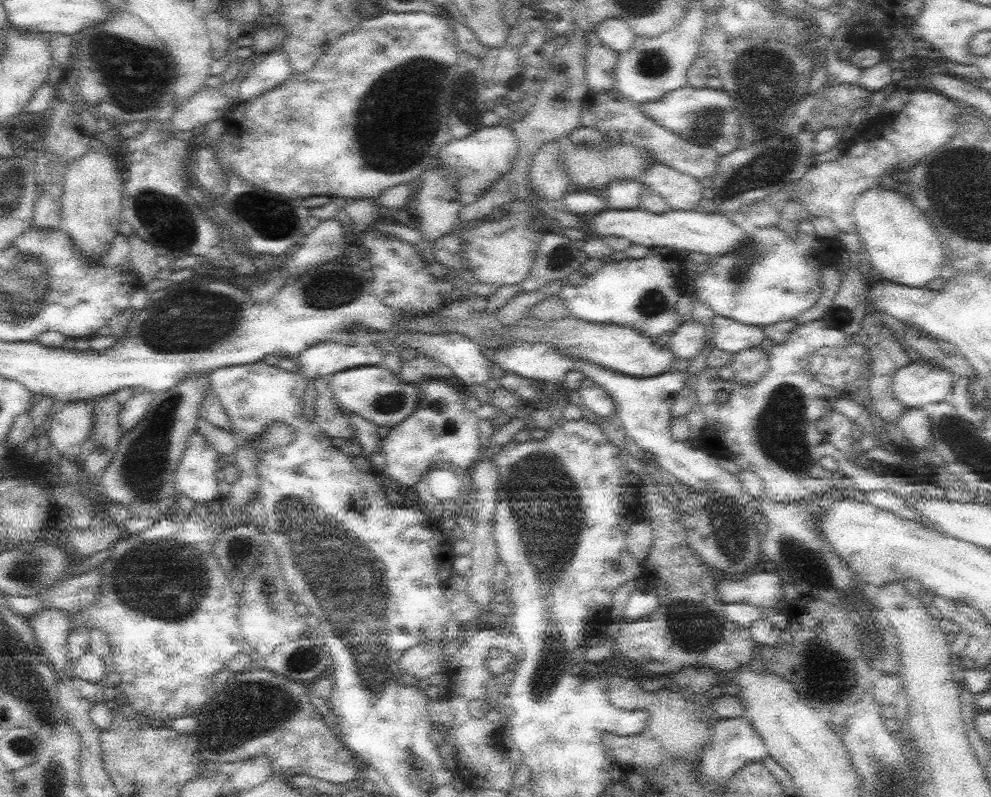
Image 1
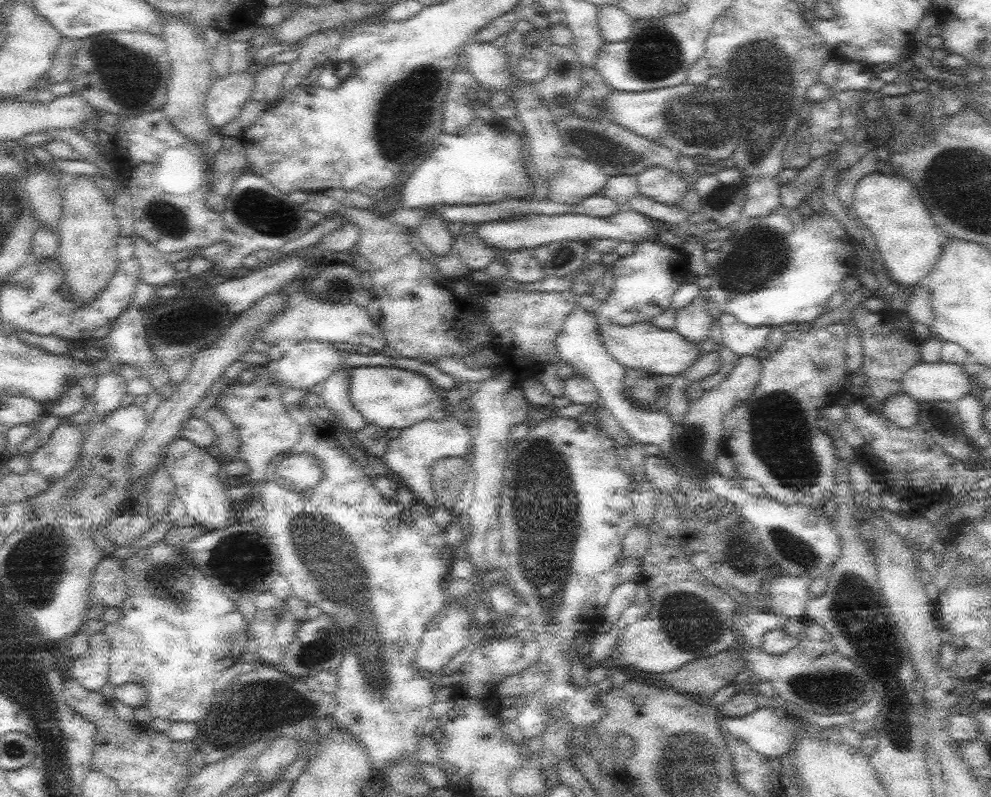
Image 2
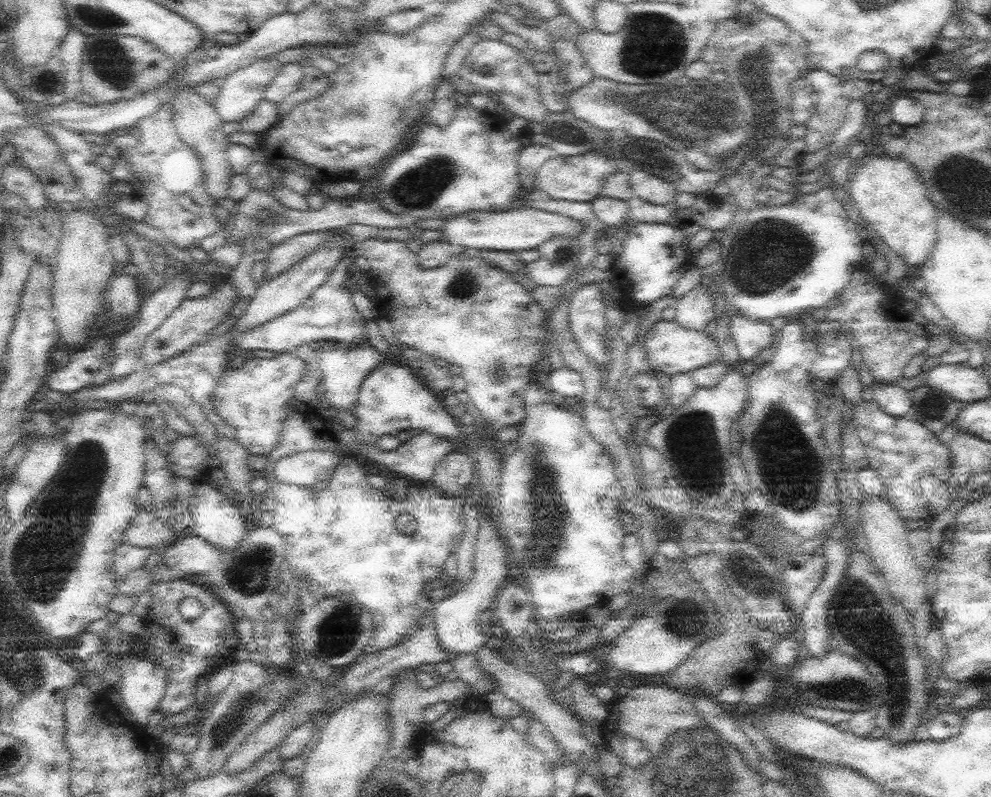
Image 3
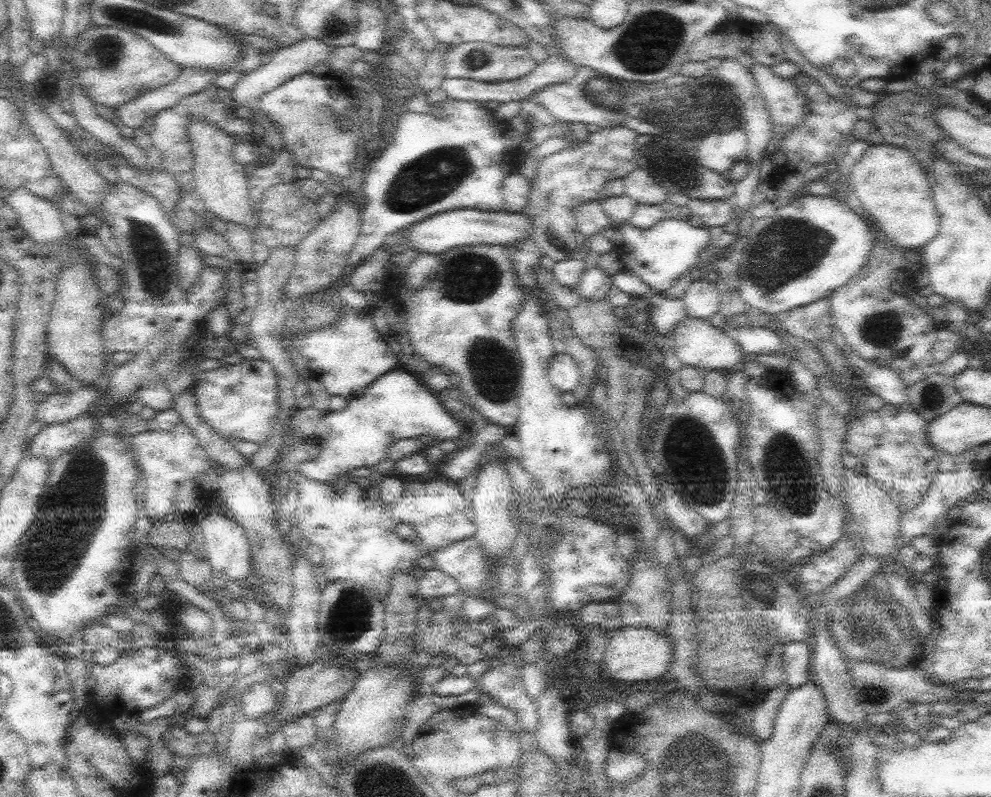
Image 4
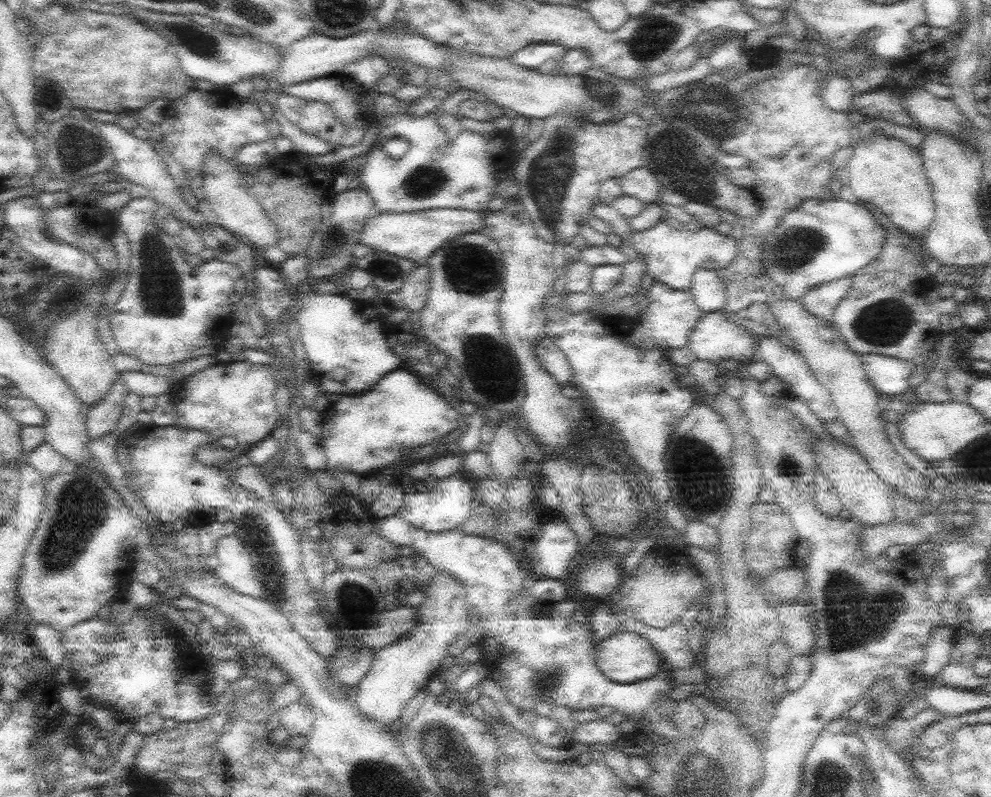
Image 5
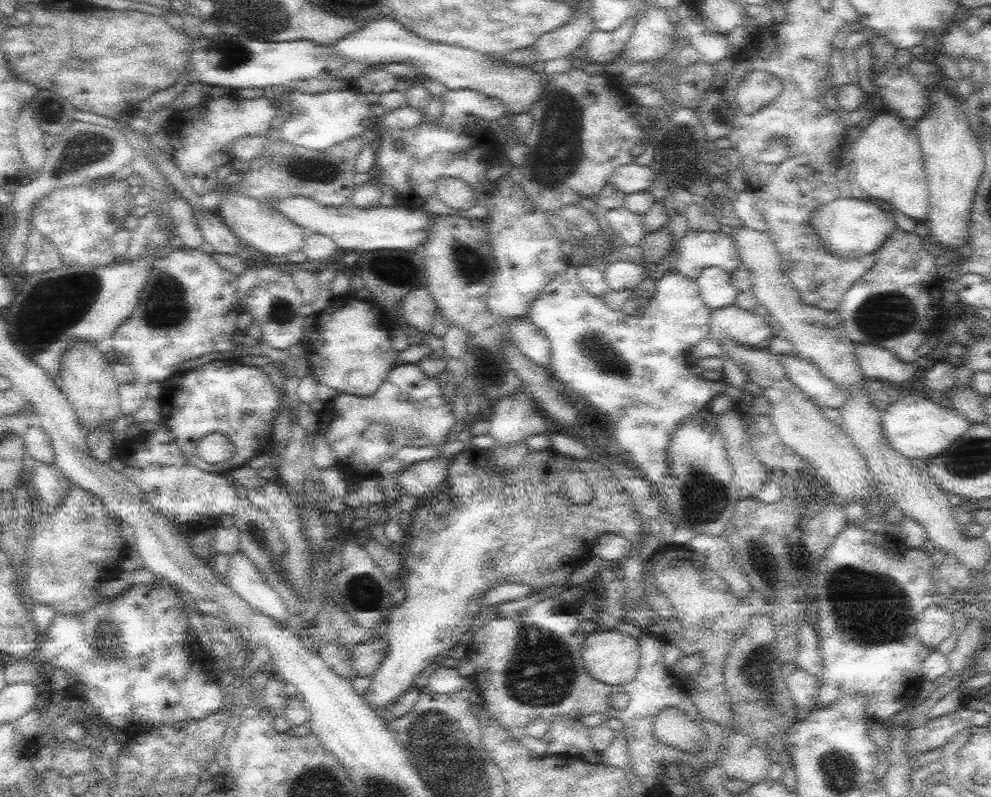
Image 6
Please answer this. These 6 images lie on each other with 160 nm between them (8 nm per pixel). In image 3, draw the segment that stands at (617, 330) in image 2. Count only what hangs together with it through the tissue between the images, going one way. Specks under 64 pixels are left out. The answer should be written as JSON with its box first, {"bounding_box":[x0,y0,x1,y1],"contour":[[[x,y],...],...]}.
{"bounding_box":[641,319,723,376],"contour":[[[676,319],[658,321],[648,333],[644,334],[644,341],[641,343],[644,344],[644,352],[647,353],[654,371],[662,371],[670,376],[691,373],[698,368],[723,360],[714,334],[710,335],[706,330],[686,330]]]}

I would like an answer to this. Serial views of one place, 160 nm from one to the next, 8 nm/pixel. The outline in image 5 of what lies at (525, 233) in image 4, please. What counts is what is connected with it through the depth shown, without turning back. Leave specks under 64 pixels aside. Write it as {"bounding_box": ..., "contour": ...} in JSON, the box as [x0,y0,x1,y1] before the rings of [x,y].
{"bounding_box":[359,209,486,260],"contour":[[[430,209],[420,212],[383,212],[368,218],[359,234],[359,242],[377,251],[396,254],[410,260],[428,260],[434,252],[443,247],[449,240],[486,230],[483,212],[460,209]]]}

